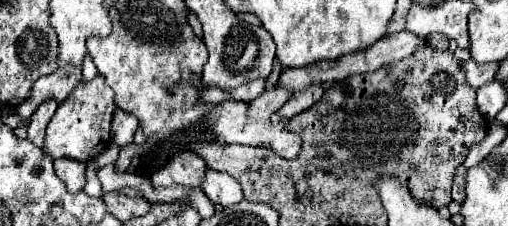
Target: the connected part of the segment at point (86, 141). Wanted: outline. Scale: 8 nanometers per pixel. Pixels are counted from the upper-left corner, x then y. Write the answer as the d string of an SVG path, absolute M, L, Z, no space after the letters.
M98 75L94 81L80 81L66 101L62 101L46 127L42 151L50 159L76 159L90 161L110 145L110 123L114 115L114 93L106 87L106 81Z

